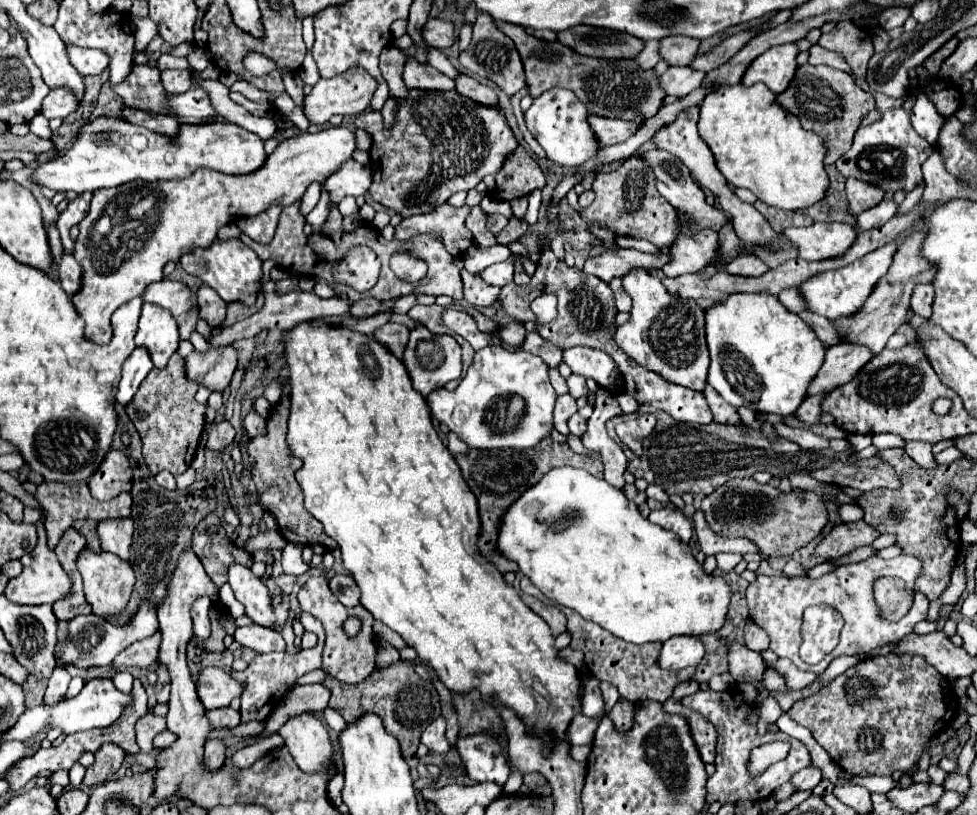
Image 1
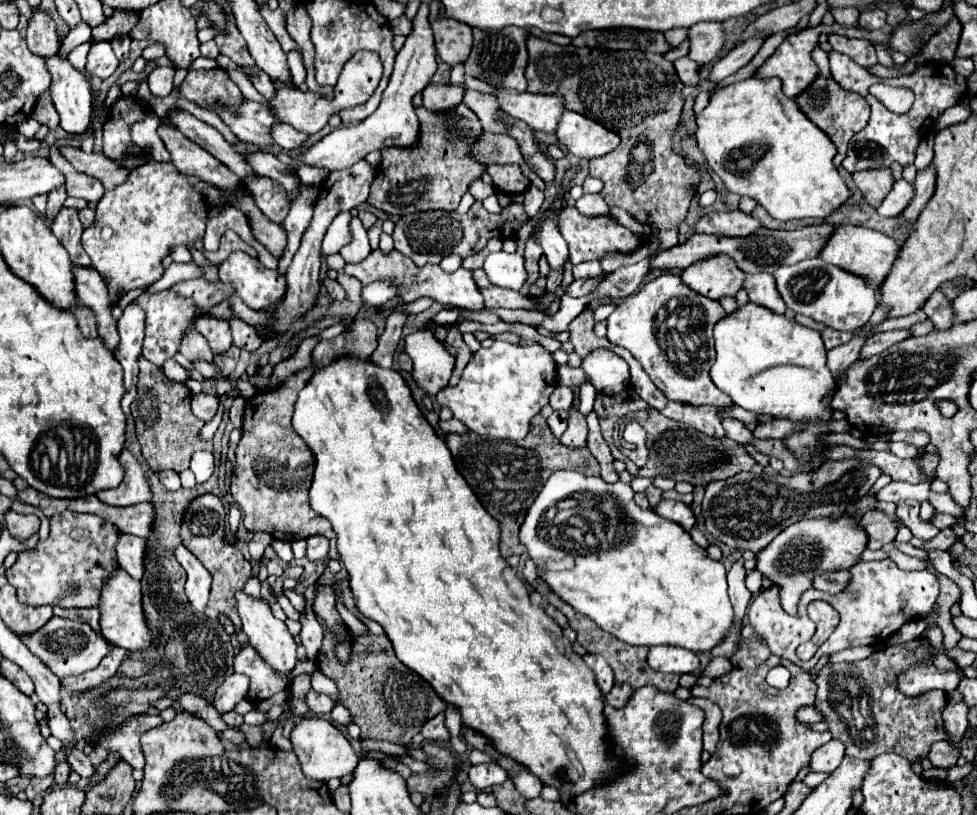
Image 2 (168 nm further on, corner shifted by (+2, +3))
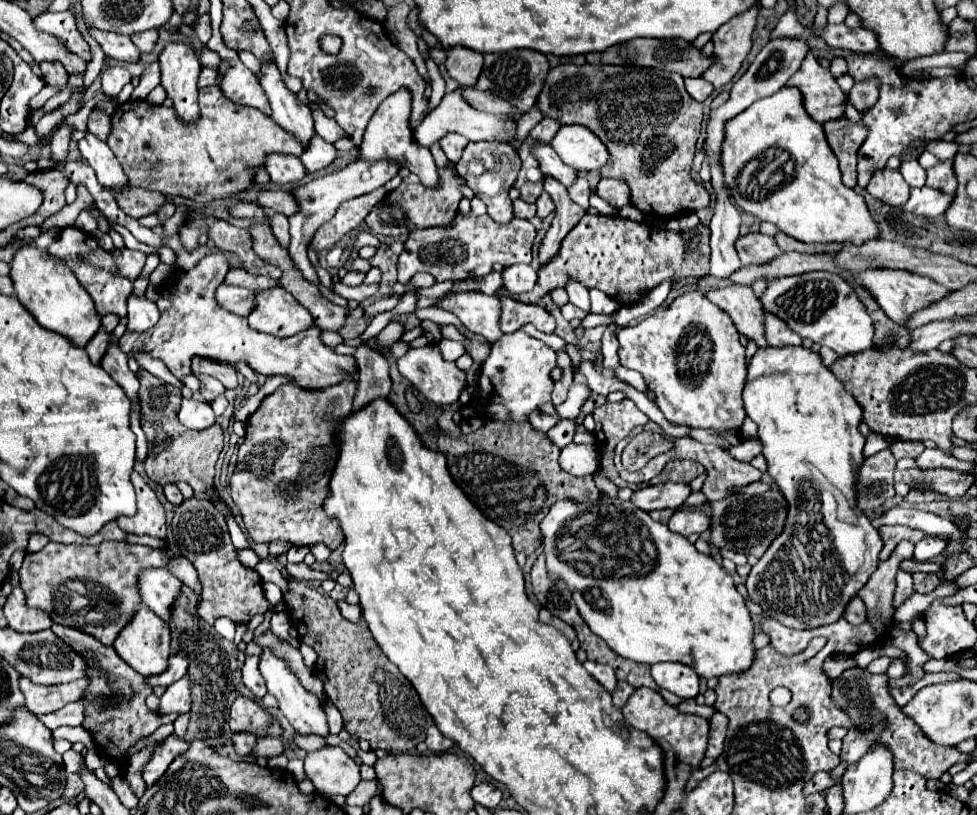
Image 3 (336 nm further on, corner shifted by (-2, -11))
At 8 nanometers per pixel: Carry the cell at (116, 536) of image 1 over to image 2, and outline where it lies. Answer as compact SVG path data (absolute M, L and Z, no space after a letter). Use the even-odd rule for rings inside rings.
M120 534L120 540L116 544L120 568L124 568L136 580L142 580L142 576L144 576L144 552L146 552L146 548L148 548L146 540L130 536L130 534Z

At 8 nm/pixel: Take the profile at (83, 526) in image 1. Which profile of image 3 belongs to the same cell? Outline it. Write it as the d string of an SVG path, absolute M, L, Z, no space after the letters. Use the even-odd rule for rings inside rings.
M48 542L40 552L28 552L24 556L20 568L20 588L24 590L28 608L42 608L50 614L52 622L86 630L110 646L116 640L116 634L120 634L120 630L128 624L128 618L132 618L136 602L140 602L140 594L136 590L136 572L142 568L166 568L164 554L154 548L128 542L102 542L98 546Z

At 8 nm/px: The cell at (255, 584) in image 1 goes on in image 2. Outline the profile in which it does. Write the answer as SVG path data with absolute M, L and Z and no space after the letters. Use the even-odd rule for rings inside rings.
M236 592L236 600L238 600L238 612L242 618L242 630L248 634L250 638L250 646L260 654L260 658L274 668L274 672L278 676L288 678L292 674L292 668L296 666L296 642L292 638L292 634L288 632L286 624L282 620L276 620L270 604L266 600L258 600L252 596L246 596L244 592Z

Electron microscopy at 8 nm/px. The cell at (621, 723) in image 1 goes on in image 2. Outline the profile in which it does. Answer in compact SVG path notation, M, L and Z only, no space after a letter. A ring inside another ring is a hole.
M614 684L614 688L606 696L606 704L616 706L616 708L622 708L628 702L628 698L632 696L632 692L634 690L632 690L630 684Z

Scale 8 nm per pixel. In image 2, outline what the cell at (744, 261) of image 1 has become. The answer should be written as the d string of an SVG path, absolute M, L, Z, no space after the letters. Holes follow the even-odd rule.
M748 274L744 288L748 290L750 302L770 308L772 312L778 312L778 314L786 312L786 306L782 302L780 294L776 292L776 284L770 274Z

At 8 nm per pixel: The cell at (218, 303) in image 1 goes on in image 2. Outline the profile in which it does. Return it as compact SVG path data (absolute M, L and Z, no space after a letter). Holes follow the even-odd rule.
M202 316L196 320L194 326L208 340L208 346L214 354L224 354L232 346L232 332L226 320Z

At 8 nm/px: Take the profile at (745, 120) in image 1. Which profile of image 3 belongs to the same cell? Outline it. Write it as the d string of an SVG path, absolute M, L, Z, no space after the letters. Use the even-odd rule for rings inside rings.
M780 88L776 94L754 102L748 110L734 116L724 126L724 140L720 148L720 166L730 196L742 212L748 212L760 220L772 222L780 232L802 242L854 242L876 238L876 222L866 208L866 202L852 188L846 188L840 180L836 156L832 154L822 126L808 118L802 106L800 92L796 88ZM792 160L792 172L786 172L786 162Z

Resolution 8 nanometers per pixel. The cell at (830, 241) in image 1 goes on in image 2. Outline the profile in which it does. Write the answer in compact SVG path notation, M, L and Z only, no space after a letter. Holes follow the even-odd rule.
M838 226L834 236L828 240L824 250L820 252L820 258L846 272L862 276L862 280L874 292L878 292L880 284L886 280L886 274L892 270L892 264L896 262L898 254L900 254L900 240L896 240L896 238L890 238L882 232L868 230L862 226Z

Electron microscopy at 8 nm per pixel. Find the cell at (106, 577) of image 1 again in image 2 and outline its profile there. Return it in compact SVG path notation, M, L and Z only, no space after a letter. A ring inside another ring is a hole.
M118 568L112 578L102 586L102 600L100 600L100 628L102 636L110 640L112 646L126 648L128 652L144 650L152 644L154 636L152 630L148 628L148 622L144 620L144 610L142 610L142 588L140 582L128 576L122 568Z

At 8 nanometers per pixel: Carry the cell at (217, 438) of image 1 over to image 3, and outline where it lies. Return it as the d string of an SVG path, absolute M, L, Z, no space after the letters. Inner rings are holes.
M182 400L182 408L178 412L180 424L192 430L204 430L216 422L216 416L208 402L202 400Z

